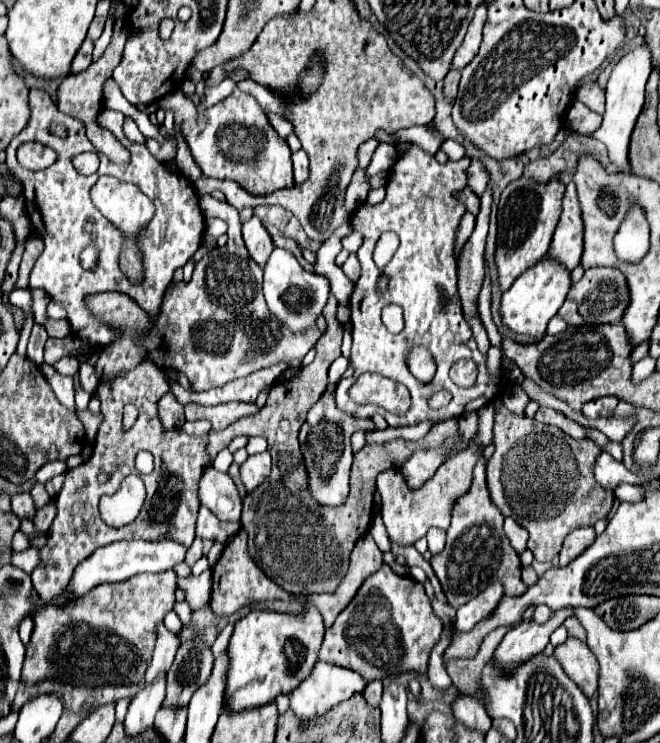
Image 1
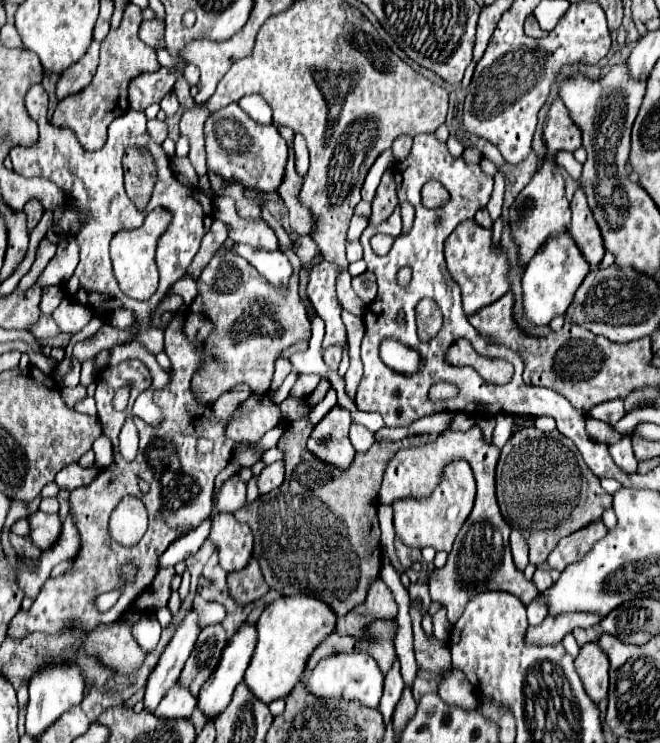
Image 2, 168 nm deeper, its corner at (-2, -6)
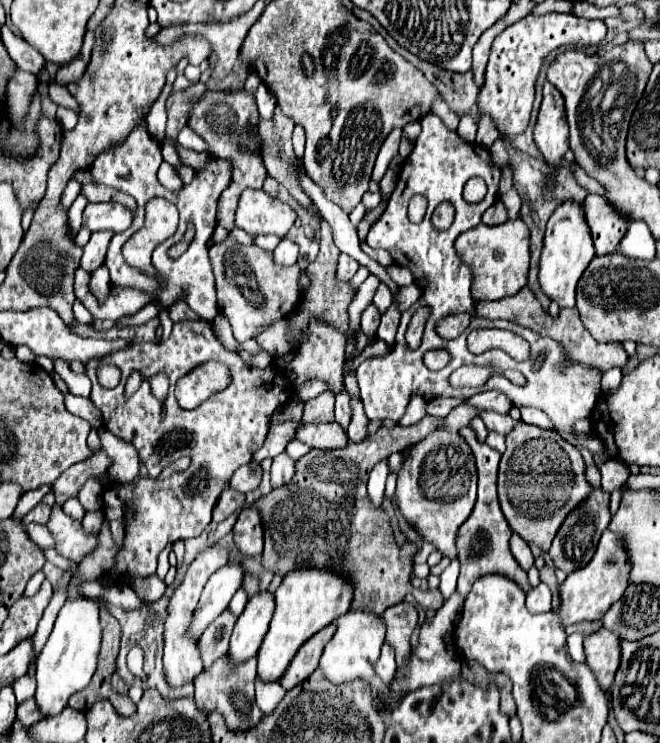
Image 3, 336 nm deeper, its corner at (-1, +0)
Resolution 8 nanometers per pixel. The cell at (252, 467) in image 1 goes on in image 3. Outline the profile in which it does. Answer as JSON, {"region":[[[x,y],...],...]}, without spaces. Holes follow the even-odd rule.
{"region":[[[285,453],[273,457],[273,465],[271,465],[271,485],[279,487],[287,481],[291,481],[295,473],[295,461],[289,459]]]}

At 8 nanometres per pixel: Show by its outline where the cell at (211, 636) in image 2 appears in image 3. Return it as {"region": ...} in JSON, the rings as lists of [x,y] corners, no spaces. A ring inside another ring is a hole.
{"region":[[[225,611],[221,613],[201,635],[199,639],[199,653],[201,653],[201,661],[203,661],[203,669],[209,669],[219,657],[223,657],[229,649],[229,637],[235,625],[235,617]]]}

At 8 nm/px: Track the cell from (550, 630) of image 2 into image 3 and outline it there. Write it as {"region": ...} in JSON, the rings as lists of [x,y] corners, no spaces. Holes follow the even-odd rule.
{"region":[[[605,531],[601,535],[599,547],[593,555],[593,559],[577,569],[575,573],[567,575],[567,579],[561,583],[559,587],[559,609],[555,609],[553,613],[561,619],[561,625],[573,625],[577,621],[597,621],[605,615],[605,611],[621,599],[623,591],[627,589],[627,575],[629,575],[629,565],[627,565],[627,555],[623,553],[623,547],[619,545],[619,539],[611,533]]]}

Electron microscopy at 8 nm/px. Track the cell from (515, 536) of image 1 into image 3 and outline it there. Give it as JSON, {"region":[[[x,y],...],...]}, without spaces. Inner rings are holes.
{"region":[[[513,533],[513,537],[511,537],[509,543],[511,543],[511,553],[513,553],[513,557],[515,557],[517,563],[521,565],[521,569],[527,571],[527,569],[533,565],[533,553],[531,553],[527,541],[525,541],[521,535]]]}

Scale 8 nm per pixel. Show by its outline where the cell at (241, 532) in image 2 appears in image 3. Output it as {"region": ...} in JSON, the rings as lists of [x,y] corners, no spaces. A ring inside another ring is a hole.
{"region":[[[243,509],[233,525],[233,543],[243,557],[257,557],[263,551],[263,527],[257,509]]]}

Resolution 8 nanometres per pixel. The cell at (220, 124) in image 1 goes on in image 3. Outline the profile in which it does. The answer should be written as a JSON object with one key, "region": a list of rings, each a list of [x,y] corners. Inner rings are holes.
{"region":[[[211,91],[205,93],[191,109],[189,113],[189,123],[187,123],[209,147],[209,153],[213,157],[219,159],[227,159],[233,167],[233,183],[225,189],[217,206],[217,223],[221,227],[225,227],[227,231],[231,231],[233,225],[233,215],[239,201],[239,193],[245,187],[253,187],[253,189],[261,189],[263,181],[267,177],[267,169],[263,165],[263,157],[257,151],[249,149],[249,139],[251,133],[255,133],[257,125],[259,125],[259,111],[255,105],[255,99],[251,95],[247,95],[245,91],[235,91],[235,93],[221,93],[221,91]]]}

